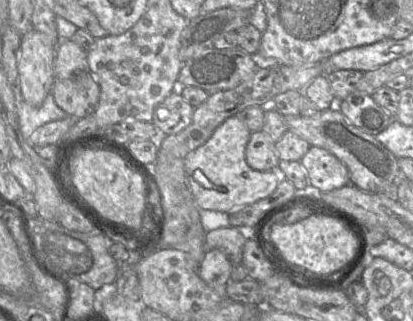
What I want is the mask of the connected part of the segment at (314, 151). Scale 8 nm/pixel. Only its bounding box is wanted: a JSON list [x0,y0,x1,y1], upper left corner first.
[300,146,350,192]

